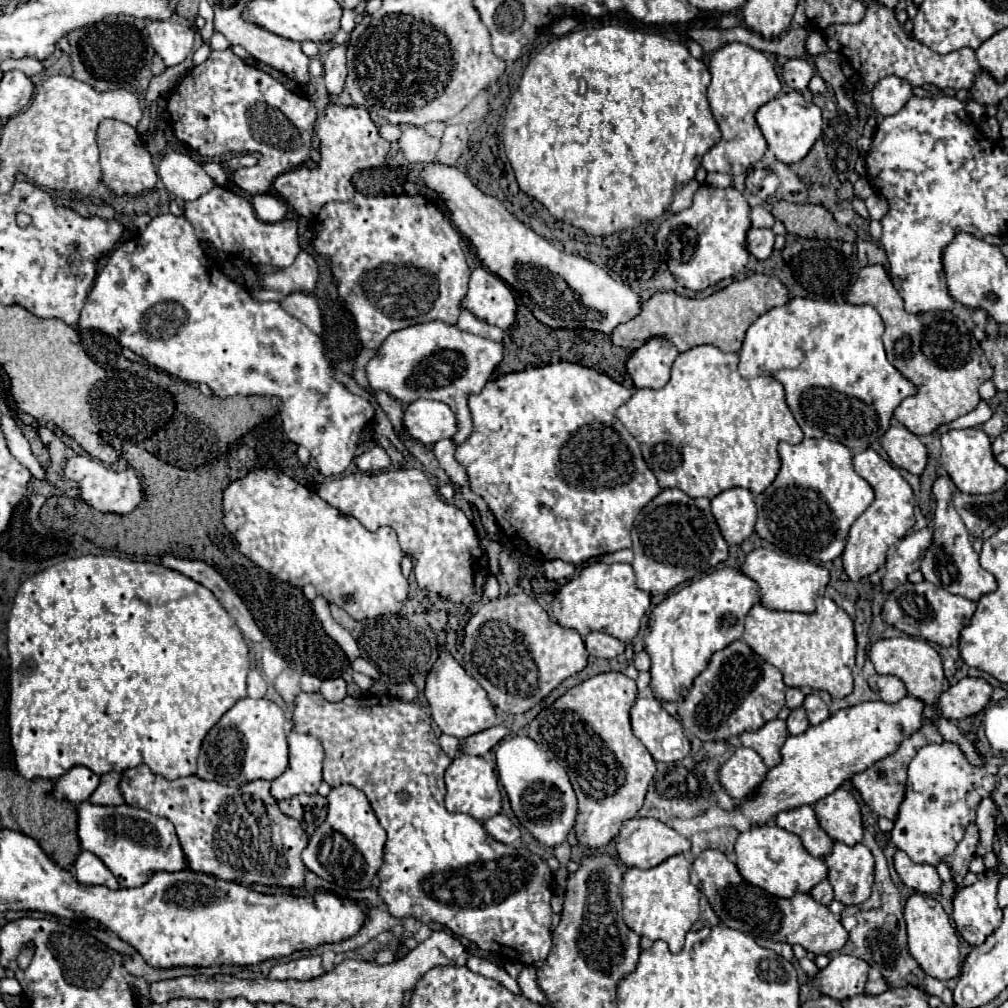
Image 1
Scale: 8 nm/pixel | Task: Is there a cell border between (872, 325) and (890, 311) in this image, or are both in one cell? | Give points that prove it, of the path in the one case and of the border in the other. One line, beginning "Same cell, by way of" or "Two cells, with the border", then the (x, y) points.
Two cells, with the border (847, 301), (856, 305), (866, 304), (873, 306), (881, 315), (884, 322), (884, 337), (882, 339), (887, 360), (900, 373)

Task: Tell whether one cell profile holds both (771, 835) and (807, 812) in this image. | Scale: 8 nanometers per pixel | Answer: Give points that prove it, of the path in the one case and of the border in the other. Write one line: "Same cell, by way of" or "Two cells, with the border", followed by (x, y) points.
Two cells, with the border (777, 825), (779, 828), (787, 830), (787, 832), (797, 834), (805, 850), (811, 856), (823, 859)

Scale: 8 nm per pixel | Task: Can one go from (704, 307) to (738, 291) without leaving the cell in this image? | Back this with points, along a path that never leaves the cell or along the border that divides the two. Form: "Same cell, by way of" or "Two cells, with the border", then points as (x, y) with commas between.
Same cell, by way of (720, 299)

